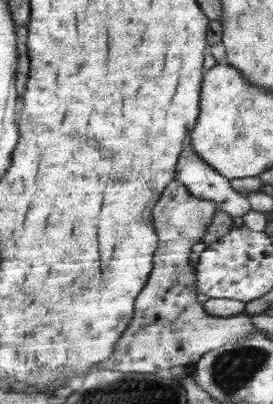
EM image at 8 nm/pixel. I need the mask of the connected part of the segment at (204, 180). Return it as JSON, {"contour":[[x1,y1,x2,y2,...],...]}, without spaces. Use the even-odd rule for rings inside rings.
{"contour":[[187,141,183,148,176,180,189,188,189,191,201,199,215,202,217,211,222,211,232,219,232,227,242,227,241,216,250,209,249,200,230,186,226,176,219,175,211,164]]}

